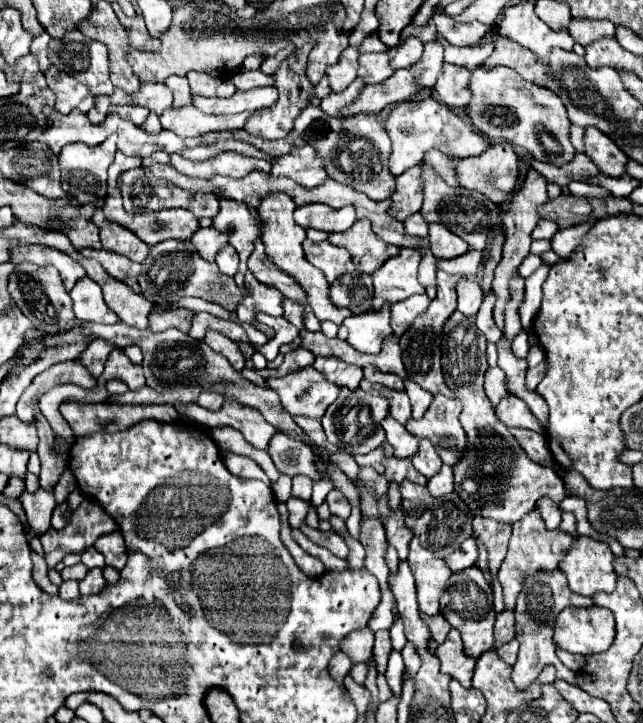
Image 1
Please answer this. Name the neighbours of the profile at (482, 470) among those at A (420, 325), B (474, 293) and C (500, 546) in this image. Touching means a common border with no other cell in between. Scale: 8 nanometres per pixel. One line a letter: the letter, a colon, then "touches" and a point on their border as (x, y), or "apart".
A: touches (441, 357)
B: touches (464, 314)
C: touches (493, 518)

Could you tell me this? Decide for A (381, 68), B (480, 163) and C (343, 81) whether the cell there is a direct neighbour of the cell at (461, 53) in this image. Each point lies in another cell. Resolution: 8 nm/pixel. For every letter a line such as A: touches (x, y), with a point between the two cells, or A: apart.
A: apart
B: apart
C: apart

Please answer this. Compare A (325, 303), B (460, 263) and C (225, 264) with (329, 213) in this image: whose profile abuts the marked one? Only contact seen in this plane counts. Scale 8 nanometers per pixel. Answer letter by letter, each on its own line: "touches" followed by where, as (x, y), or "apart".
A: touches (295, 220)
B: apart
C: apart

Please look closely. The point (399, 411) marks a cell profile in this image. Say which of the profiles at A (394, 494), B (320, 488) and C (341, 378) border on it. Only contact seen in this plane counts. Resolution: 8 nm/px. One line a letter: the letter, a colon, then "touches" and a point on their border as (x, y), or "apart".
A: apart
B: apart
C: apart

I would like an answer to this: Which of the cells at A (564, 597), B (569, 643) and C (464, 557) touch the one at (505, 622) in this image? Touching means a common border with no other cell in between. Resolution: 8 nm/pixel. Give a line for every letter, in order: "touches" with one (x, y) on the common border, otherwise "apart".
A: touches (514, 624)
B: apart
C: apart

